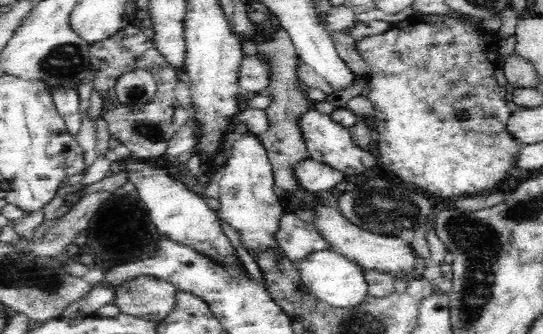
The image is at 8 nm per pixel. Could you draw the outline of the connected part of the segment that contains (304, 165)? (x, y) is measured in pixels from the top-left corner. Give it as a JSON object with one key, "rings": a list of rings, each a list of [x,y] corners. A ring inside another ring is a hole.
{"rings":[[[311,157],[296,162],[291,173],[293,173],[295,183],[313,193],[330,191],[338,183],[342,183],[347,176],[344,172],[338,171],[325,163],[314,161]]]}

